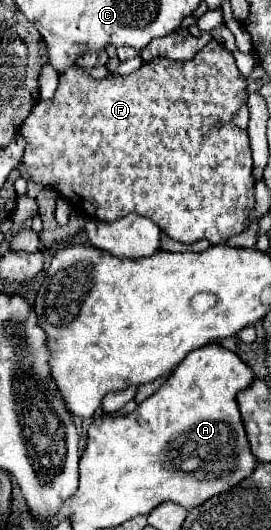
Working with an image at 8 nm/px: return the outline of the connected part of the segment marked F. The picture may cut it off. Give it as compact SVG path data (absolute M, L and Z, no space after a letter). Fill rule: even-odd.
M209 41L189 61L175 61L175 59L167 59L167 57L157 57L157 59L145 63L139 71L135 71L135 73L131 73L127 77L109 75L105 79L93 79L83 69L71 67L63 75L59 75L59 87L57 87L55 97L51 99L51 103L49 101L39 101L33 107L31 115L23 123L21 135L27 141L25 155L23 155L23 165L25 165L29 177L35 183L41 183L45 187L55 189L59 195L67 197L73 203L73 207L79 207L80 212L90 218L112 222L129 215L129 213L135 213L135 215L143 215L143 217L153 219L175 241L195 243L199 239L207 239L213 245L215 243L225 243L231 235L237 235L237 233L243 231L247 211L251 211L251 203L255 203L255 199L253 199L255 181L253 181L253 175L251 175L253 161L251 161L251 147L249 147L247 131L231 125L233 115L241 107L243 87L245 87L245 81L243 81L241 73L237 71L233 53L227 51L217 41Z

